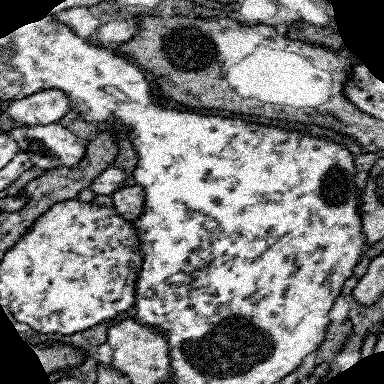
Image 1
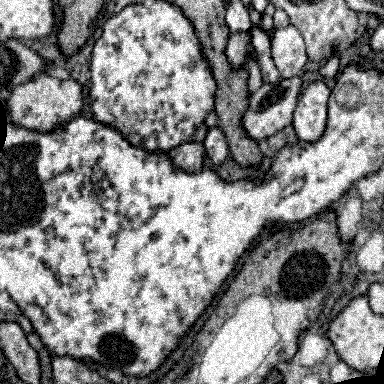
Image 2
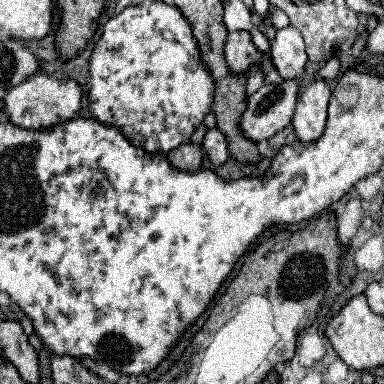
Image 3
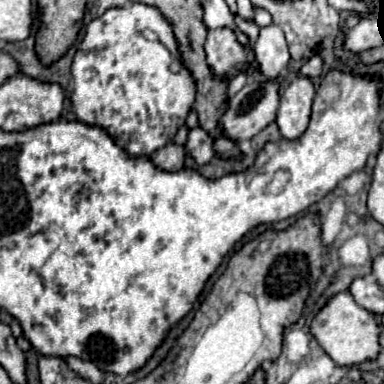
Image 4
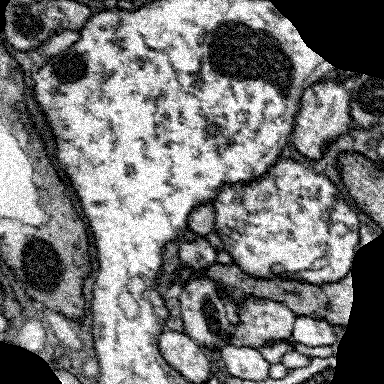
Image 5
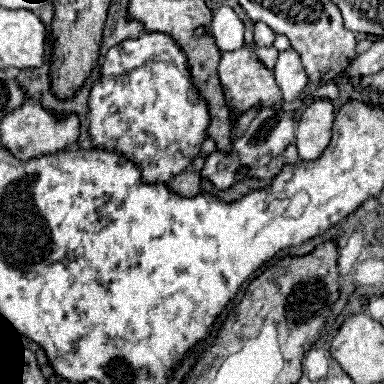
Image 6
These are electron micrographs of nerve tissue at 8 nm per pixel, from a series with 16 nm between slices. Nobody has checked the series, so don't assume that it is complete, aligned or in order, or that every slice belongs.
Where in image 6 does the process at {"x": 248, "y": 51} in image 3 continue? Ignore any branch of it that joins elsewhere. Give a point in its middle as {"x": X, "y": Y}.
{"x": 245, "y": 80}

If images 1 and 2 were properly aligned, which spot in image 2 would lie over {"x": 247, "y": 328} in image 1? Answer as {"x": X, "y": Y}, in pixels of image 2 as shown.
{"x": 25, "y": 212}

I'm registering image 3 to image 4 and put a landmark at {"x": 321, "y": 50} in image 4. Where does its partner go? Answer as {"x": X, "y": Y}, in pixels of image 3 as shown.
{"x": 339, "y": 53}

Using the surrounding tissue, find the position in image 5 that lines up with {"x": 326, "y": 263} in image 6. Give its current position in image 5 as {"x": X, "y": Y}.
{"x": 63, "y": 300}

